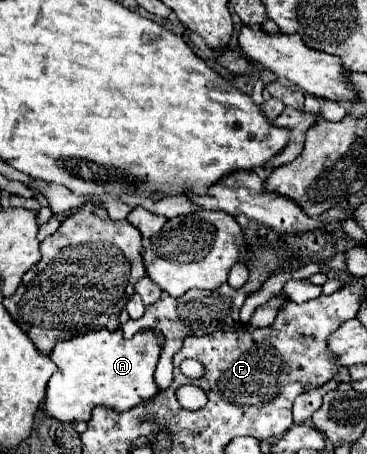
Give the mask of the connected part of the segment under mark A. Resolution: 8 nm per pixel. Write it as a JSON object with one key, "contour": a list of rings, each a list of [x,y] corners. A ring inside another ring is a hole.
{"contour":[[[98,330],[98,332],[88,332],[82,336],[76,336],[68,342],[60,342],[54,346],[50,358],[56,364],[56,372],[52,374],[50,382],[48,382],[48,390],[46,390],[46,402],[44,402],[44,410],[48,416],[60,420],[60,422],[88,422],[92,408],[98,404],[104,404],[108,408],[114,410],[130,410],[146,400],[150,400],[152,396],[156,396],[160,392],[160,388],[154,382],[154,368],[158,364],[162,352],[162,344],[158,340],[158,336],[154,332],[138,332],[132,338],[124,338],[122,330]]]}

